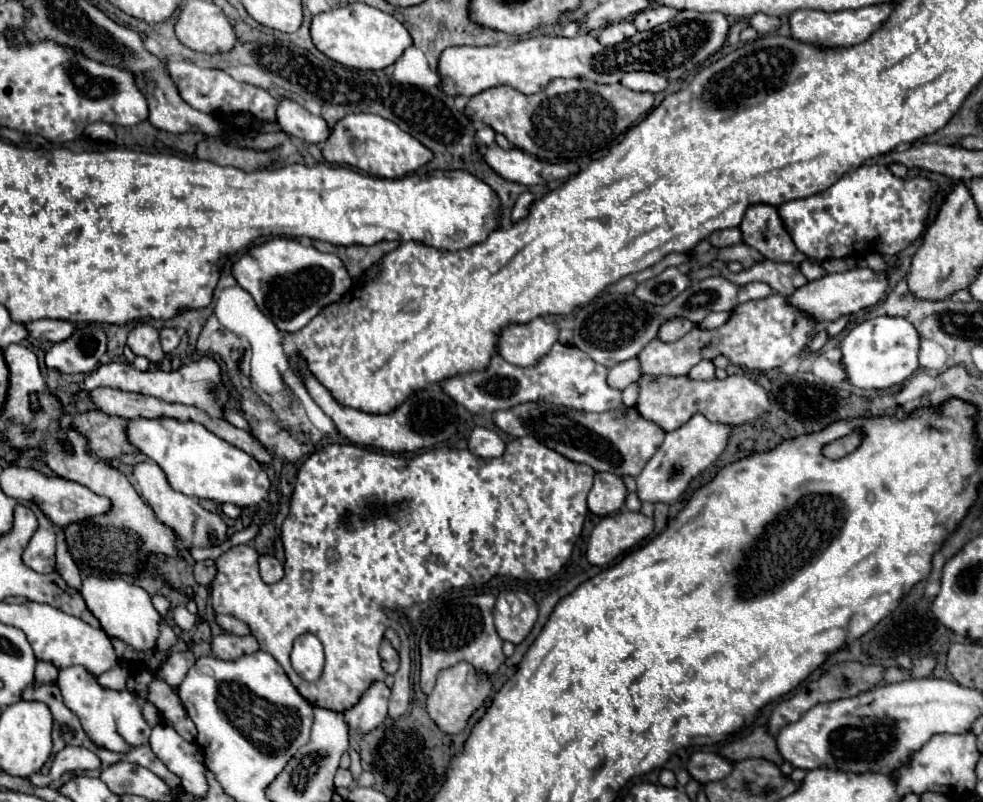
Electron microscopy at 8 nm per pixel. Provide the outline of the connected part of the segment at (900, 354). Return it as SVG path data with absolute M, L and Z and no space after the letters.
M878 316L854 326L840 342L846 380L864 390L884 390L904 382L918 368L918 332L904 318Z

